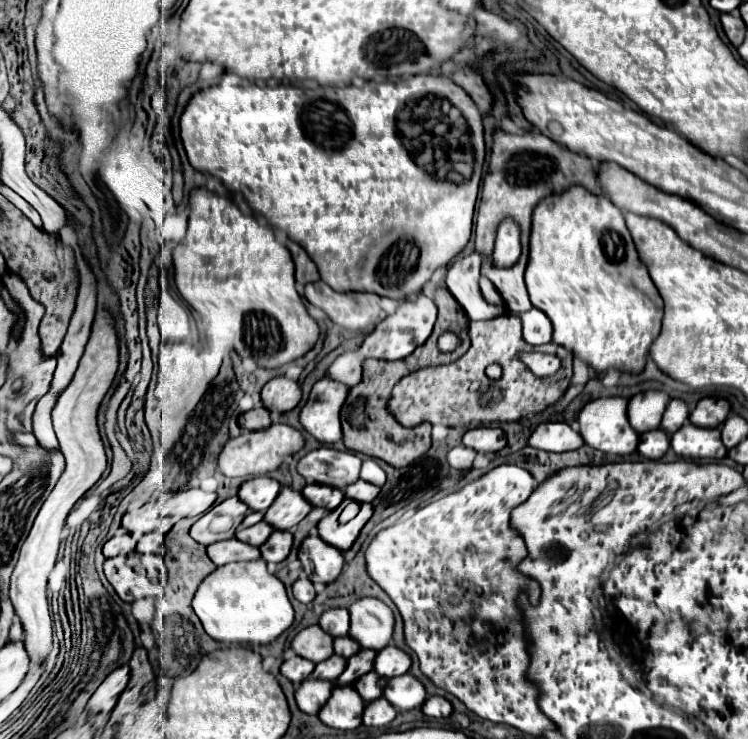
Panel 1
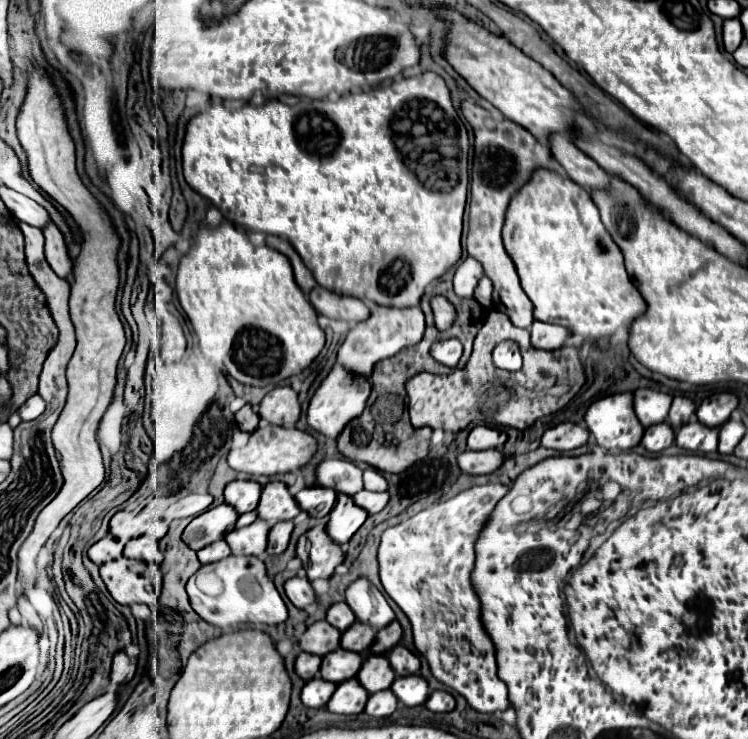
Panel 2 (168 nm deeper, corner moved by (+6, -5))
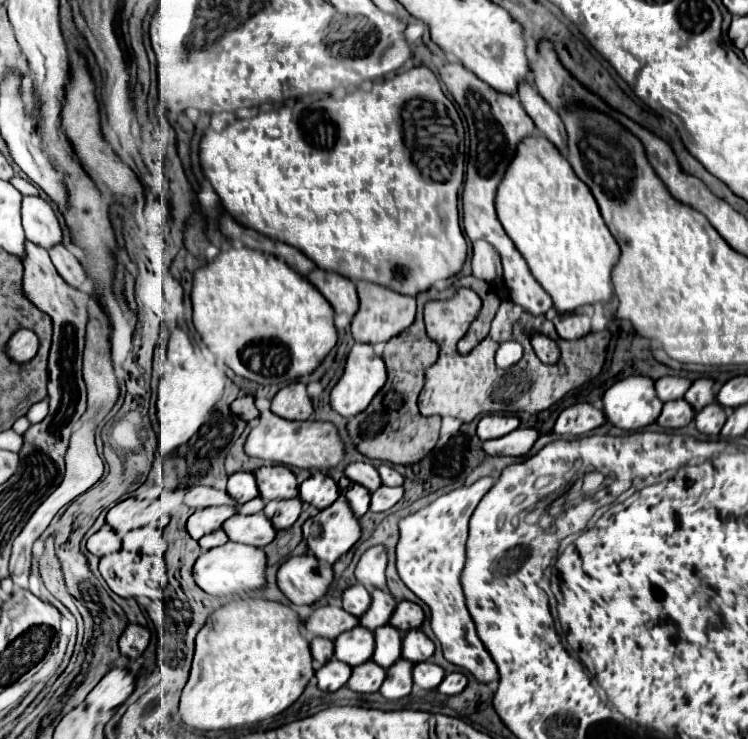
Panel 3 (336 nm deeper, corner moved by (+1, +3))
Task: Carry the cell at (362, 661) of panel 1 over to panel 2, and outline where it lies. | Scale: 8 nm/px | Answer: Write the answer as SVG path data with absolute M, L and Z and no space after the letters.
M393 620L391 624L387 624L385 628L381 628L381 630L377 632L375 642L373 642L373 646L369 648L369 652L373 652L373 654L375 654L375 652L377 652L377 654L389 652L389 648L393 648L395 644L399 644L401 636L403 636L401 624L399 624L397 620Z

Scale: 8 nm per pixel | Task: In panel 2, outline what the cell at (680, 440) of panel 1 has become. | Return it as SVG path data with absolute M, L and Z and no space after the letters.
M691 420L689 424L681 426L677 430L677 446L695 454L711 454L717 452L717 428L709 428L705 424L701 424L699 420Z

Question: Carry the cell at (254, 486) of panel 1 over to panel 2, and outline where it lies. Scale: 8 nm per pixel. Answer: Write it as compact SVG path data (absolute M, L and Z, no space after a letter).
M247 480L247 482L229 482L225 486L225 502L231 504L239 514L251 512L257 508L261 498L261 484Z

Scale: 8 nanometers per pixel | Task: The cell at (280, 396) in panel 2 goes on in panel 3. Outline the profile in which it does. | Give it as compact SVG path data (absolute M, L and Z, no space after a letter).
M294 382L278 390L272 398L270 410L286 420L308 420L312 416L312 402L302 382Z

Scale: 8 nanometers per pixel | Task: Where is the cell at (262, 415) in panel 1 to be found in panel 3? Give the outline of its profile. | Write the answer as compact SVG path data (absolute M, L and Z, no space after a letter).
M242 396L242 398L236 398L234 402L232 402L232 412L236 414L236 416L240 416L242 420L246 420L246 422L250 422L250 420L254 420L254 418L258 418L260 416L260 412L258 412L258 408L254 406L254 398L252 396Z

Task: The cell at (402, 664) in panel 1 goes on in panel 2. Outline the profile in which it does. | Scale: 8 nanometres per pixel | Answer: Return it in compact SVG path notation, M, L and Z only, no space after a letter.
M397 644L389 650L387 654L393 670L399 674L399 676L407 676L407 674L415 674L419 668L421 668L421 660L415 652L411 652L409 648L405 648L403 644Z

